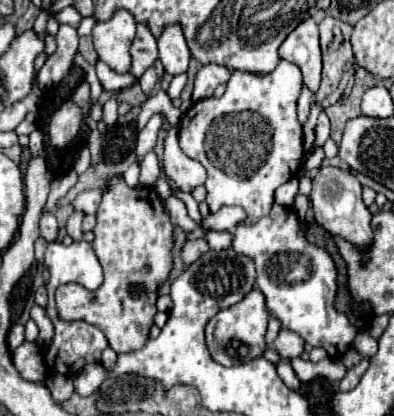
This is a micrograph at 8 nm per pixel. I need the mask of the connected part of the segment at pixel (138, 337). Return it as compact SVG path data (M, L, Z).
M122 176L112 178L108 184L110 190L102 196L100 208L96 212L98 218L94 228L96 238L92 242L92 248L104 268L104 276L106 276L104 284L94 292L88 292L78 284L64 284L56 290L56 306L64 320L86 320L98 326L106 334L110 348L118 354L126 354L126 352L140 350L148 340L148 330L154 324L154 314L156 314L158 286L168 278L168 272L172 268L170 248L172 248L174 226L170 224L170 218L166 216L162 200L154 192L154 188L128 188Z

